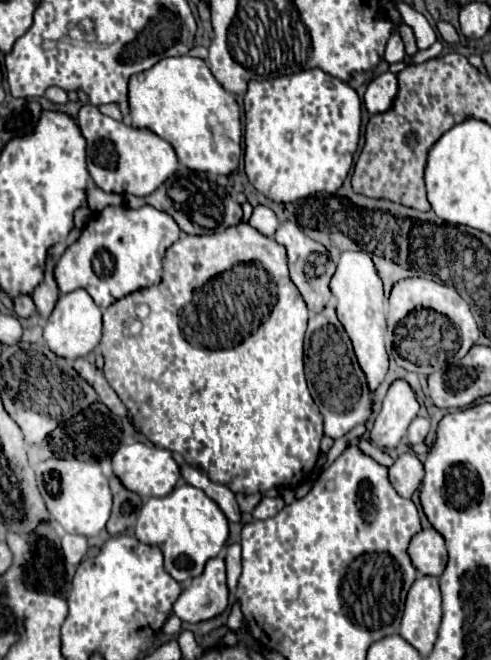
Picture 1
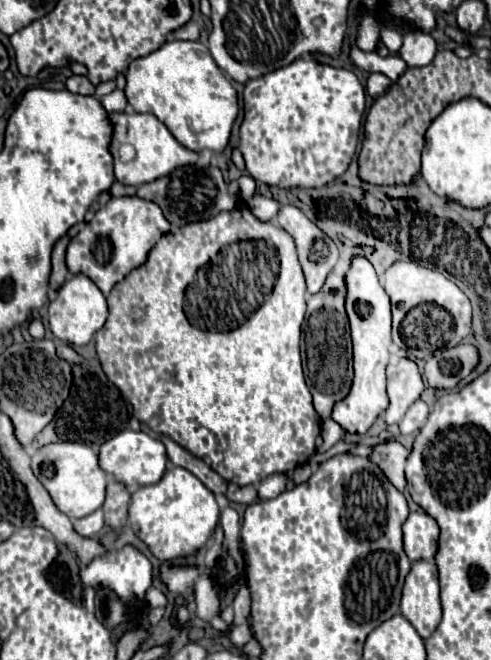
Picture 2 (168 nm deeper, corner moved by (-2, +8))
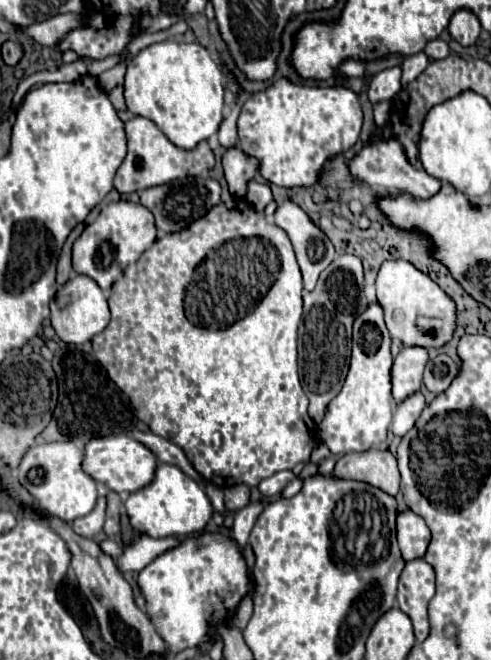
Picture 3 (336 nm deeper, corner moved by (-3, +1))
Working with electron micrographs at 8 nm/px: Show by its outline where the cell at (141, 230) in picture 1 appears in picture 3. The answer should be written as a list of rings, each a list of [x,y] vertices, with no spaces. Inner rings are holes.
[[[117,201],[107,205],[99,217],[85,227],[79,239],[73,243],[73,269],[91,277],[103,291],[107,291],[125,267],[139,259],[139,255],[155,241],[155,221],[151,211],[141,203]]]

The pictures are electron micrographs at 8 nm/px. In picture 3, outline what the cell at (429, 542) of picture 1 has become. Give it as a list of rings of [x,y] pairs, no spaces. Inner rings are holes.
[[[411,509],[399,511],[397,513],[397,541],[405,561],[423,557],[431,541],[427,523],[419,515],[415,515]]]

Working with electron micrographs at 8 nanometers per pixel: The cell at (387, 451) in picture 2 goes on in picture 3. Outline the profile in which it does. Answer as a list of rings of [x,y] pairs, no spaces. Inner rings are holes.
[[[371,449],[365,453],[341,455],[331,475],[337,479],[355,479],[355,481],[369,483],[389,495],[399,493],[397,459],[389,451]]]

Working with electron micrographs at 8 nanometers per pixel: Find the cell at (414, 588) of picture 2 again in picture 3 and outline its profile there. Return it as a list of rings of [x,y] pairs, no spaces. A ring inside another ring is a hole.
[[[413,559],[405,563],[399,577],[397,603],[403,613],[413,621],[415,641],[421,643],[429,635],[427,603],[435,595],[435,571],[425,559]]]

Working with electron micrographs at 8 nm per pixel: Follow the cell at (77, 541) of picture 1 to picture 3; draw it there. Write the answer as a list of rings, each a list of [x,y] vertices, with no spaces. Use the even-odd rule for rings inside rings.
[[[101,495],[89,515],[77,517],[73,521],[73,531],[81,537],[95,537],[97,533],[101,533],[103,523],[105,523],[105,507],[107,507],[107,499],[105,495]]]

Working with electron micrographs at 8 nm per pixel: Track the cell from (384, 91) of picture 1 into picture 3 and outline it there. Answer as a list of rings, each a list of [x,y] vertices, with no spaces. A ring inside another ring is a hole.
[[[391,67],[375,75],[369,83],[369,99],[371,103],[393,99],[401,89],[401,67]]]

